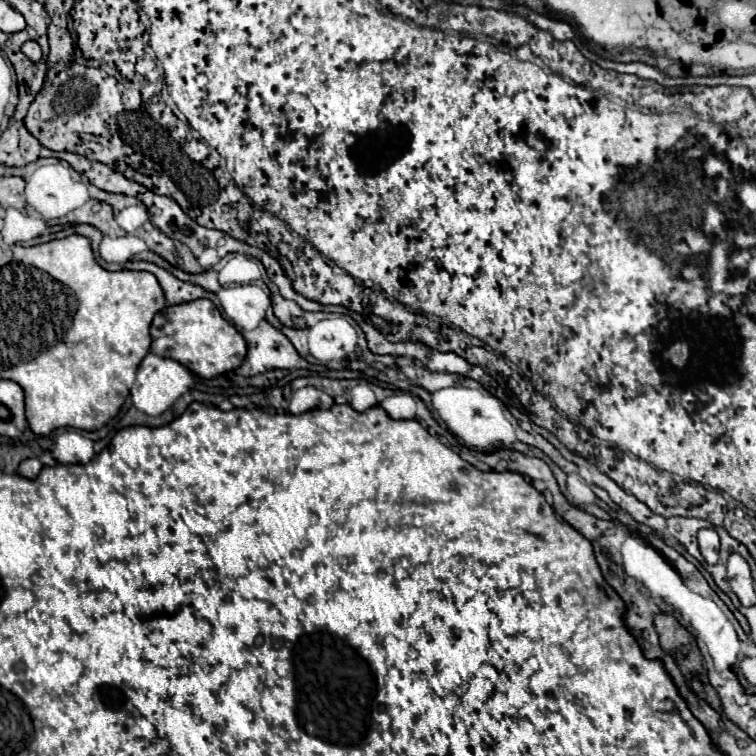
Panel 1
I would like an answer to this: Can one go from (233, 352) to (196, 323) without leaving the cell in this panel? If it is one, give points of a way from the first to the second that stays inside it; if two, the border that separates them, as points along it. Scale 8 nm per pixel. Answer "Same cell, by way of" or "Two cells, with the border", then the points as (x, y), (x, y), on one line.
Same cell, by way of (212, 340)

